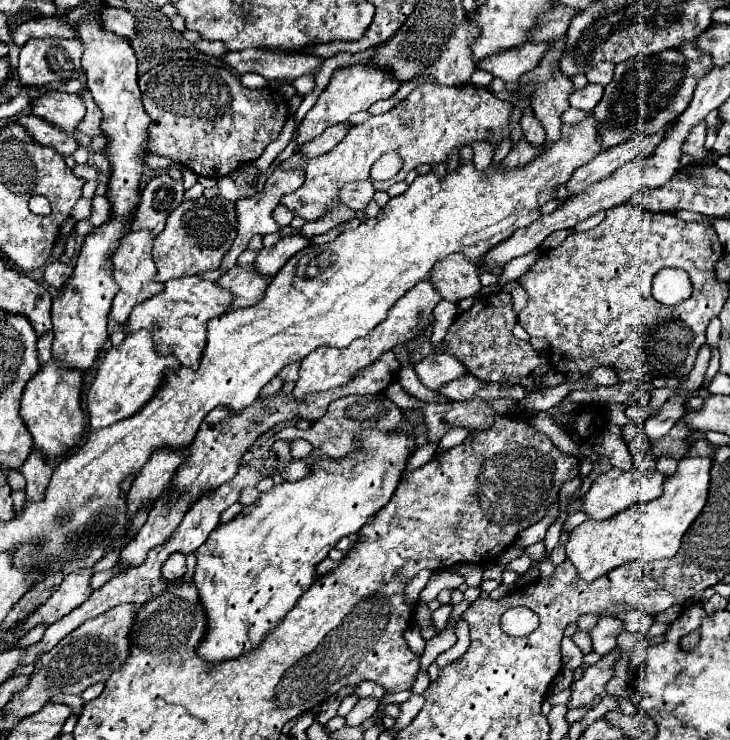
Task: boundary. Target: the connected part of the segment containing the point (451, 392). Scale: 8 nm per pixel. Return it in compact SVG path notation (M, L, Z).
M466 374L466 376L462 376L462 378L456 378L456 380L452 380L452 382L448 382L448 384L444 384L444 386L440 386L440 390L436 390L438 394L442 394L442 396L446 396L446 398L450 398L450 400L470 400L470 398L474 398L474 394L480 390L480 388L484 388L486 384L482 382L482 380L476 380L476 376L472 376L472 374Z

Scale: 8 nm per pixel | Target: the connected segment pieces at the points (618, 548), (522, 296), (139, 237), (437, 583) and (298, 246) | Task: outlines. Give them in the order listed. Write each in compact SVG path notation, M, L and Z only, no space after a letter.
M684 458L678 462L676 472L662 484L662 496L650 502L640 502L630 506L626 512L612 516L606 522L600 520L586 520L580 524L568 538L566 556L576 566L578 574L592 582L600 578L604 572L618 568L626 562L640 560L640 562L654 562L672 558L682 542L684 532L702 512L708 488L710 488L710 468L712 458Z
M516 282L516 287L513 289L513 292L516 293L516 297L512 297L514 311L518 315L528 300L528 295L525 290Z
M130 232L120 240L120 246L112 256L112 266L114 266L112 278L118 284L118 294L114 296L110 316L122 326L126 324L126 320L136 304L142 304L144 300L156 296L164 288L164 284L152 280L156 274L154 260L152 260L152 240L154 240L154 236L148 236L148 232Z
M436 572L428 580L428 584L426 584L426 588L422 590L420 596L422 596L422 600L430 602L430 600L434 600L438 596L440 590L444 590L444 588L458 588L460 584L464 584L464 576L452 574L452 572Z
M292 234L292 236L284 236L280 238L272 248L262 248L254 266L268 276L274 276L296 252L304 250L306 246L310 246L312 240L300 234Z

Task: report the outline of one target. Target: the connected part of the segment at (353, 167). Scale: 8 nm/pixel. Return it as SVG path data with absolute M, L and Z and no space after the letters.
M436 82L418 84L408 98L396 104L392 110L380 116L370 116L366 122L356 124L348 130L346 138L328 152L328 156L320 156L320 160L312 160L308 164L308 176L304 184L284 196L280 204L284 204L294 216L304 220L316 220L326 210L340 204L338 190L340 186L354 180L370 180L372 164L386 152L398 152L404 160L402 170L388 182L374 182L376 190L386 192L392 184L406 178L406 174L420 164L444 162L454 148L470 146L474 140L488 140L492 144L510 136L508 118L512 112L512 104L496 98L488 88L480 88L474 84L460 86L442 86Z

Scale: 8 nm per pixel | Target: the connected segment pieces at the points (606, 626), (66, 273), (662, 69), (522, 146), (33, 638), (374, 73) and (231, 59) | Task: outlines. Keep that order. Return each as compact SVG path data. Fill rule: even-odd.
M600 618L598 624L590 630L592 650L600 656L612 652L612 648L616 648L616 636L622 630L624 630L622 620L618 620L618 618Z
M52 262L52 264L48 264L46 266L46 272L44 272L44 280L46 280L46 284L48 286L52 286L52 288L62 288L64 284L66 284L66 280L70 278L70 274L72 274L72 266L68 266L68 264L62 264L62 262Z
M664 50L646 58L630 58L626 62L616 64L614 80L604 88L604 96L594 108L594 116L600 122L600 138L602 148L622 144L630 140L636 132L656 134L676 116L680 116L696 88L696 80L712 70L712 58L704 56L702 60L688 60L680 50Z
M522 138L518 144L514 144L514 146L512 146L510 154L508 154L502 162L504 162L504 166L520 168L520 166L528 164L530 160L534 160L534 158L536 158L536 152L538 152L538 148L532 148L532 146L528 144L528 140L524 140L524 138Z
M36 626L36 628L32 628L32 630L18 642L18 646L28 648L28 646L32 646L32 644L38 644L38 642L42 640L42 636L44 636L44 630L46 630L46 626Z
M356 64L356 66L334 70L334 74L330 78L330 84L320 94L318 102L306 114L306 118L302 120L302 124L298 128L298 138L296 138L298 146L304 144L304 140L314 140L326 128L330 128L334 124L340 124L340 122L346 122L352 114L368 110L374 102L388 100L390 96L394 96L398 92L398 88L400 88L400 80L396 80L390 72L384 72L384 68L378 68L378 66L372 66L372 64Z
M256 48L242 52L226 52L222 60L234 68L240 76L248 72L256 72L268 80L288 78L296 80L302 74L314 74L322 64L320 56L304 54L304 56L276 56L276 52L256 52Z

